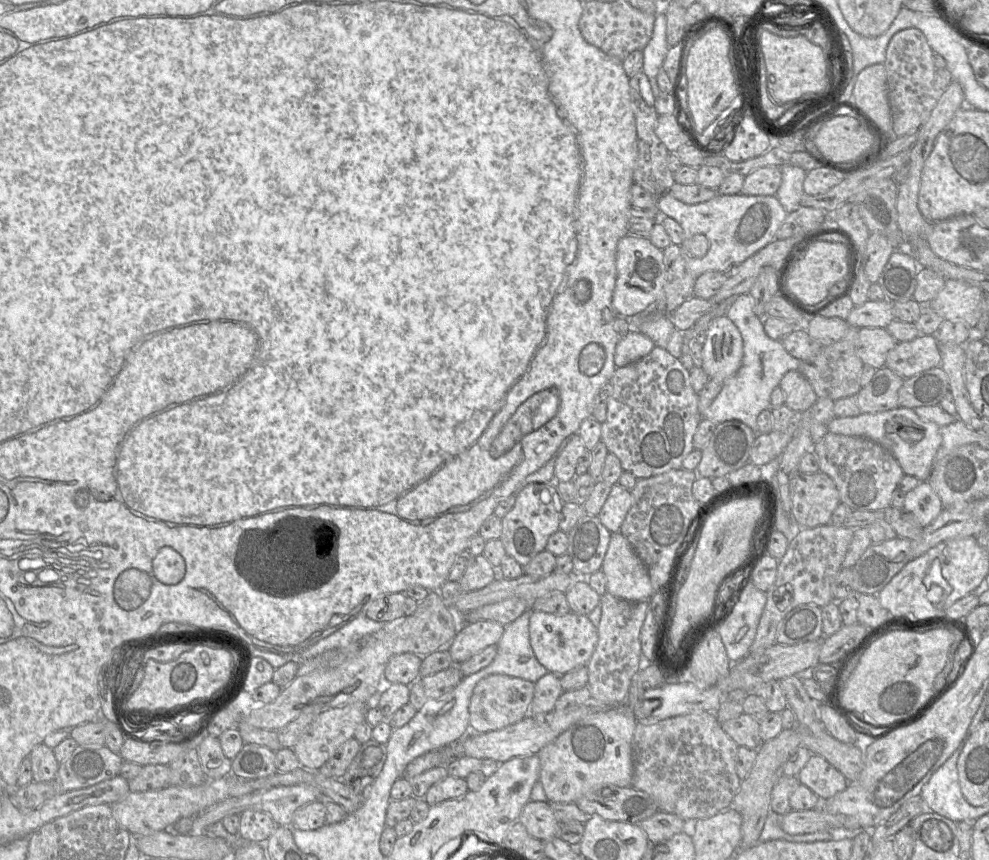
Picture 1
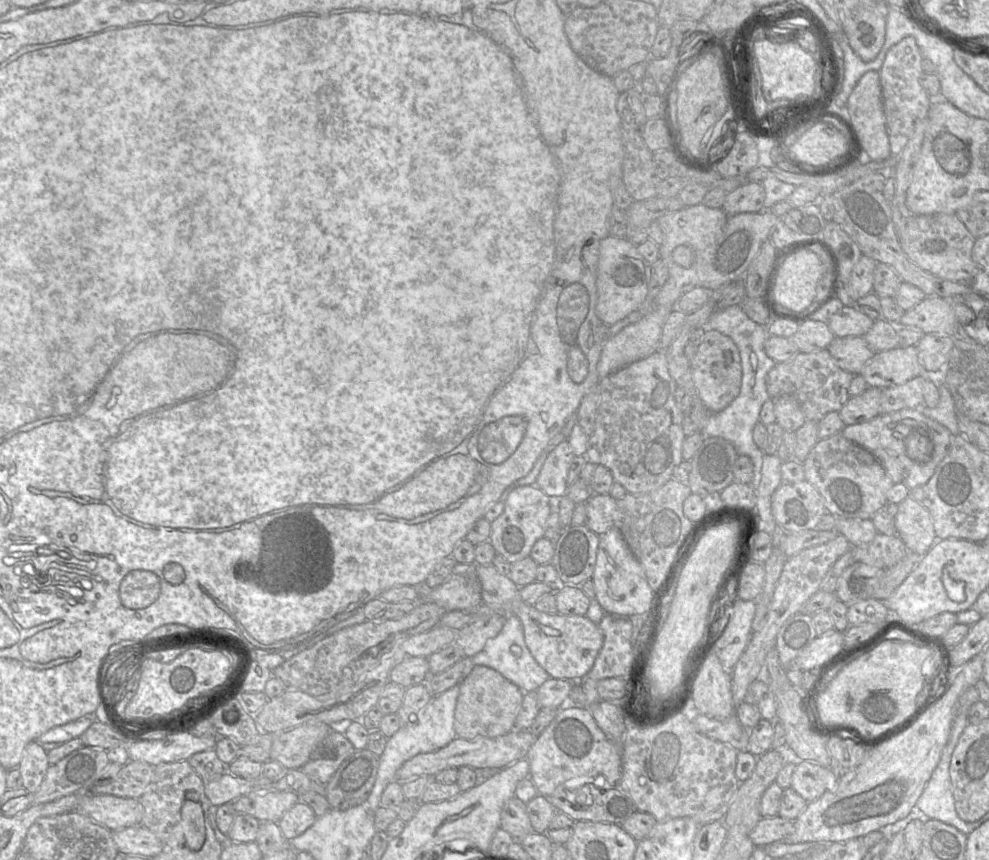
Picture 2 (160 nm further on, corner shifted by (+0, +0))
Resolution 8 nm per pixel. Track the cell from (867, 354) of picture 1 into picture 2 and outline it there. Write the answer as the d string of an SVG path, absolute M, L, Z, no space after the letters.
M863 336L835 337L827 349L840 368L854 375L860 374L876 354Z

